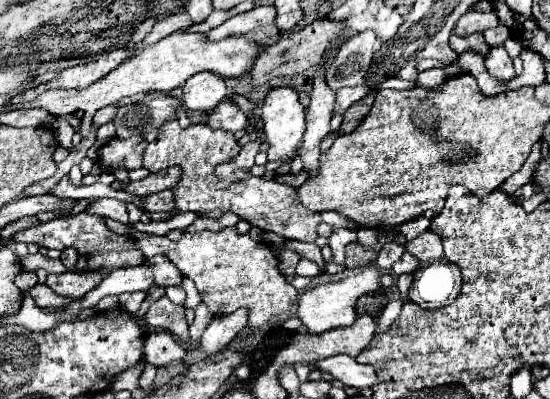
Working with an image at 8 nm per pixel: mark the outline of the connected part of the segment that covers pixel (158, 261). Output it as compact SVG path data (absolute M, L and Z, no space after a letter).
M155 255L155 257L147 259L145 263L153 269L155 285L159 285L159 287L173 287L173 285L181 285L183 275L179 273L179 269L177 269L171 261L167 261L167 257L163 257L163 255Z

